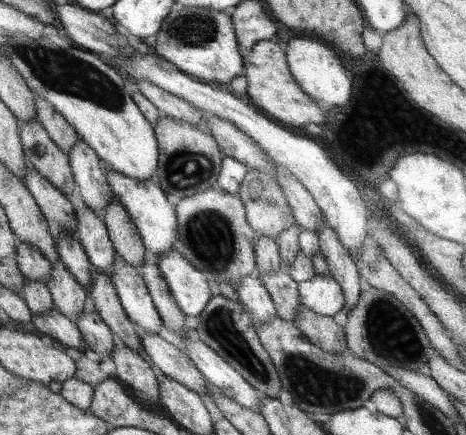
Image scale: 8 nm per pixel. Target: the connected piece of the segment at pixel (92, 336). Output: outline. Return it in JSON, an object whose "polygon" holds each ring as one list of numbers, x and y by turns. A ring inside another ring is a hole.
{"polygon":[[87,308,75,322,80,329,89,348,100,354,108,356,114,350,114,333,112,329,100,318,96,310]]}

